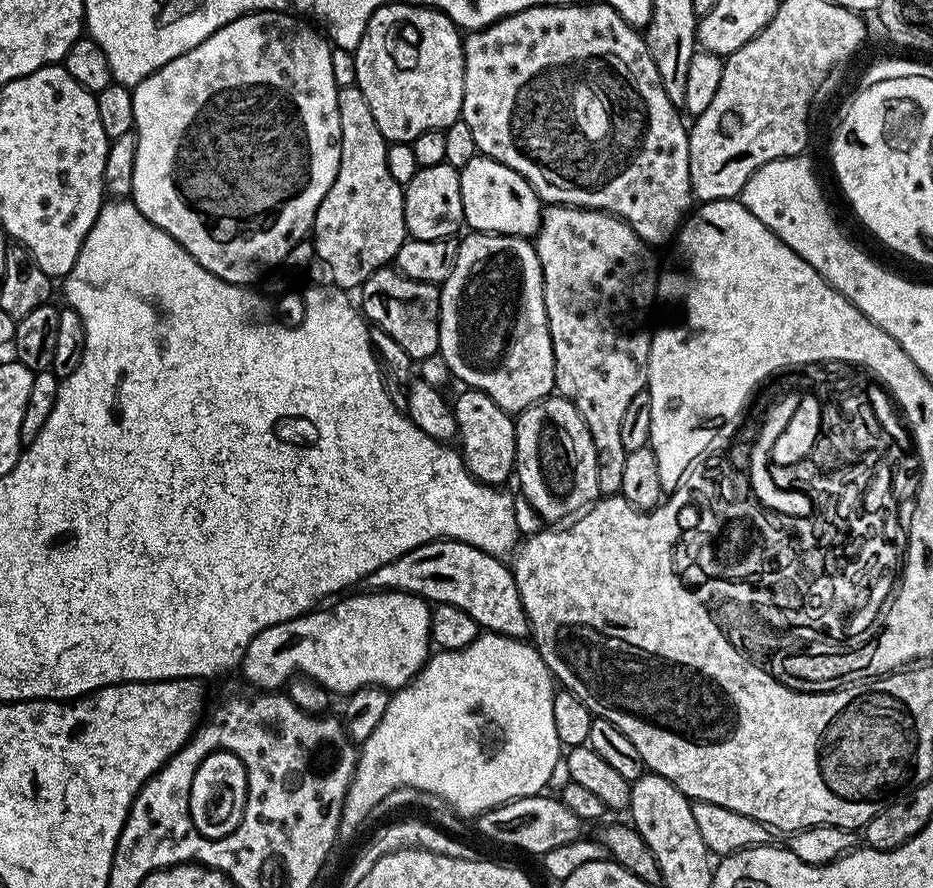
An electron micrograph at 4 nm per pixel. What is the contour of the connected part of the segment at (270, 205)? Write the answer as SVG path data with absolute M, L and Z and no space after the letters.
M273 10L250 12L247 16L239 16L234 22L210 34L206 42L174 58L174 62L166 62L166 66L162 66L132 88L136 133L134 186L130 197L132 203L147 220L154 222L154 226L166 230L170 238L174 238L201 266L210 270L210 274L231 284L251 285L253 283L251 280L259 281L277 264L283 262L294 245L311 233L318 206L322 198L326 198L326 190L330 190L338 174L340 123L334 69L330 66L333 45L311 23L295 15L287 16L286 13L287 11L284 10Z

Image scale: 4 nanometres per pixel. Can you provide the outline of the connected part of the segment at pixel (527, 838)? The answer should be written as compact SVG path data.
M549 794L527 796L506 802L478 817L480 832L497 840L500 844L513 844L524 852L533 852L536 858L543 858L550 850L558 850L558 846L581 839L582 822L574 810L565 806L563 799L556 800Z

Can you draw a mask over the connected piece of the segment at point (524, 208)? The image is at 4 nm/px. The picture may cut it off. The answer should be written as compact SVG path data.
M477 155L460 169L462 210L465 225L473 232L494 232L497 236L535 237L542 219L542 201L536 192L510 166L488 156Z

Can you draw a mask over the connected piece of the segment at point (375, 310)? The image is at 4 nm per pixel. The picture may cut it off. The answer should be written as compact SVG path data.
M395 267L379 268L358 289L358 307L369 325L381 328L394 338L398 345L412 357L413 361L421 362L428 355L434 355L440 351L440 288L435 284L411 280L396 271Z

